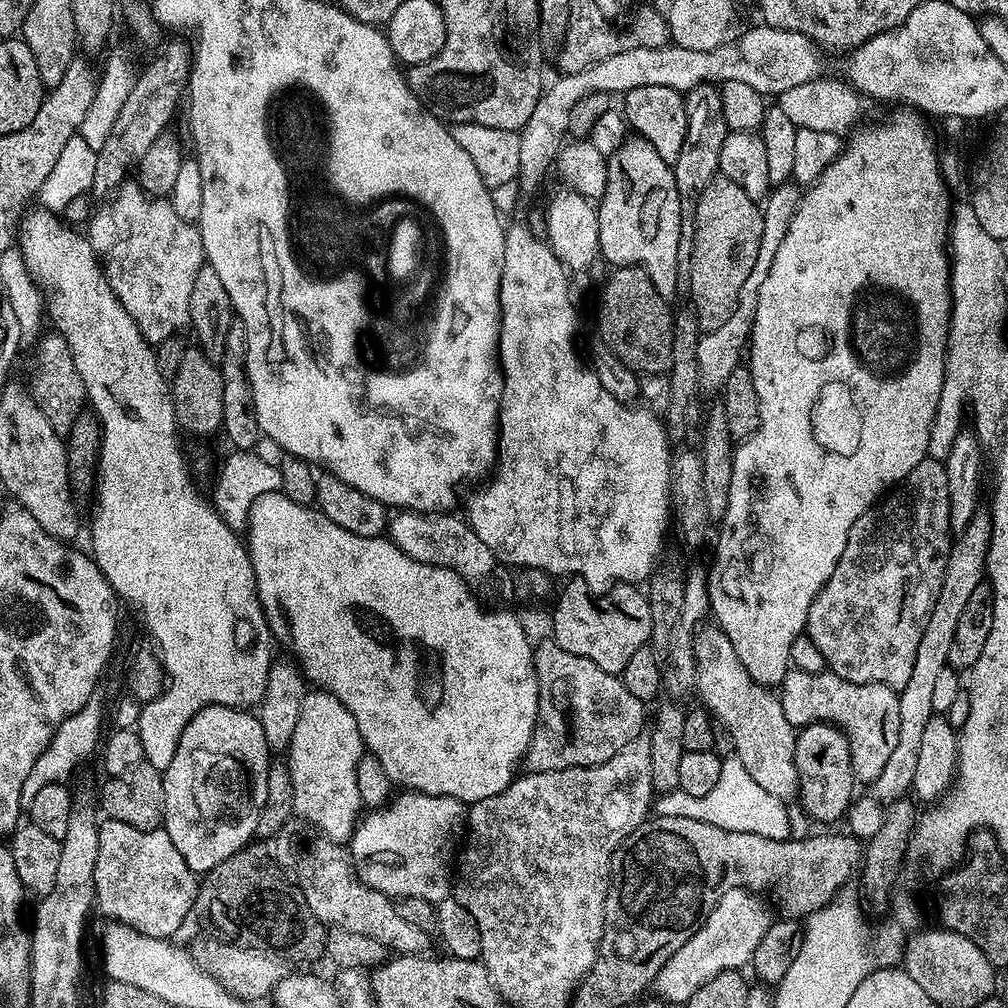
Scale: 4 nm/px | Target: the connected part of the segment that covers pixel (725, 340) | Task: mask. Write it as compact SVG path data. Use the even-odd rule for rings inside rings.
M785 182L775 185L765 197L761 209L763 228L758 255L754 260L754 267L750 270L749 277L746 278L742 289L739 290L734 312L730 314L730 318L726 322L718 326L718 329L703 333L698 342L699 387L703 393L721 391L733 370L741 365L745 348L752 335L754 316L757 314L758 294L761 292L762 283L766 282L774 257L782 244L782 239L786 236L786 230L789 229L790 219L800 205L801 195L801 189L795 183Z

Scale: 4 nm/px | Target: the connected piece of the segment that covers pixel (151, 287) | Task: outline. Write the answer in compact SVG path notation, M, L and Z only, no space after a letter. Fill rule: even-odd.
M136 182L121 184L119 191L102 205L93 211L86 225L86 235L100 257L112 293L126 306L149 344L157 346L176 333L183 333L190 324L190 294L194 291L198 270L206 263L199 227L182 219L167 199L149 195Z

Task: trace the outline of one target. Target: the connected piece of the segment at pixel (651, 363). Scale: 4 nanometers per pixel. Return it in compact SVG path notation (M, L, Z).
M633 264L611 269L608 281L600 292L600 309L596 320L600 323L598 335L606 346L637 374L664 374L671 366L671 340L674 312L669 301L654 290L650 274Z

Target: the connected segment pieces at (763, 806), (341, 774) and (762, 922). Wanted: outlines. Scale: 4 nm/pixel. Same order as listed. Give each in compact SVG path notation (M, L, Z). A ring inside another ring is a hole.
M735 754L722 758L721 775L717 785L709 794L694 796L680 789L661 793L654 802L657 815L684 817L708 822L724 830L738 830L739 833L758 834L770 840L787 840L791 835L785 801L767 794L758 782L751 778L746 766Z
M327 690L306 691L292 743L286 749L286 765L293 783L292 811L305 825L334 841L351 841L362 816L356 767L365 752L358 722L354 722L354 714L342 706L338 697Z
M729 887L720 895L720 900L703 917L702 923L695 934L658 970L654 981L655 995L669 1005L687 1005L688 1000L710 978L723 972L735 972L743 969L751 961L754 950L758 950L758 942L762 934L771 926L774 913L764 905L759 891L747 888Z

